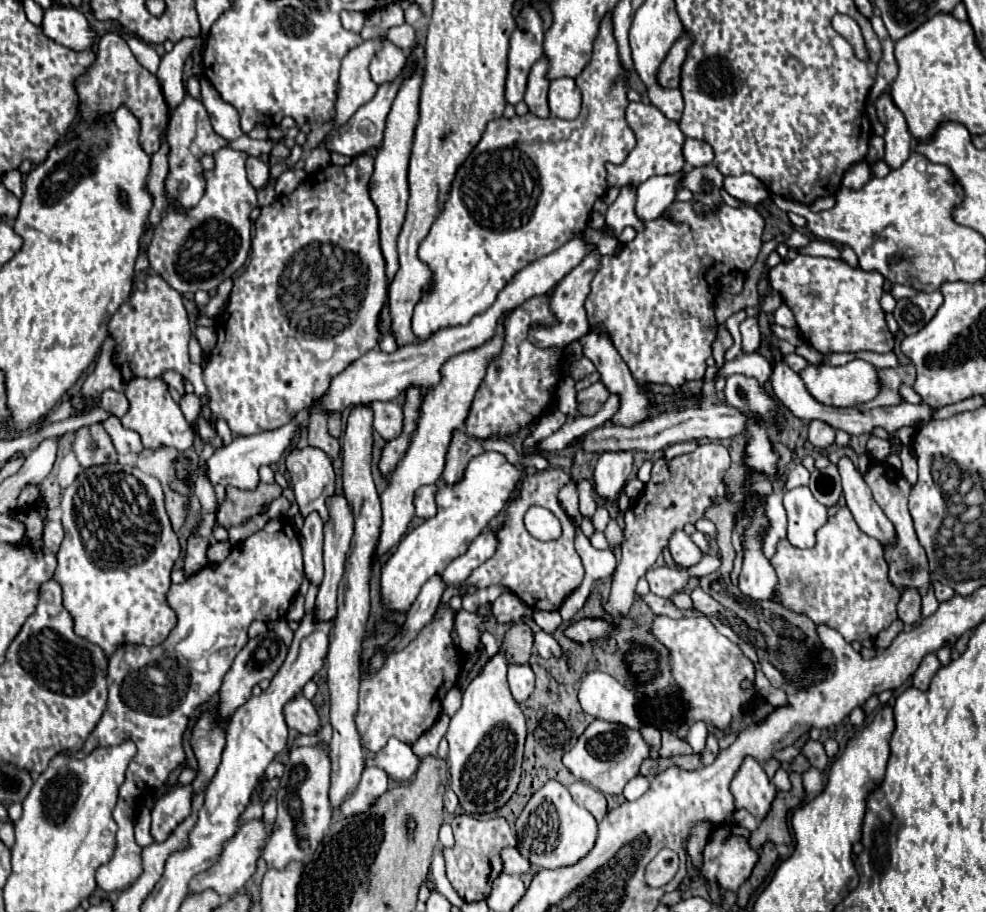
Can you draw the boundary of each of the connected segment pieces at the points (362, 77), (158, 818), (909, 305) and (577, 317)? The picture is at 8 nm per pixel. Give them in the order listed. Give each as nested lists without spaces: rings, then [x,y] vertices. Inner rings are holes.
[[[386,32],[378,34],[360,46],[352,48],[344,60],[342,60],[342,70],[338,78],[338,92],[336,92],[336,110],[334,110],[334,130],[346,124],[350,116],[366,102],[374,98],[374,92],[378,86],[372,82],[368,74],[370,60],[376,56],[376,52],[382,48],[386,40]]]
[[[180,786],[164,794],[152,808],[152,838],[164,842],[170,832],[190,814],[190,786]]]
[[[934,290],[930,294],[918,292],[914,298],[898,300],[894,308],[894,316],[900,330],[908,336],[908,334],[920,332],[934,318],[940,306],[942,306],[940,290]]]
[[[592,250],[552,292],[552,300],[550,300],[550,308],[554,312],[554,316],[558,316],[558,326],[554,328],[532,328],[530,330],[530,340],[542,348],[550,348],[550,346],[558,346],[558,348],[564,348],[568,346],[570,342],[576,342],[580,336],[584,336],[588,330],[590,330],[590,324],[588,324],[588,318],[586,318],[586,308],[584,308],[584,302],[586,302],[586,296],[590,294],[590,284],[592,284],[592,278],[594,274],[598,272],[600,268],[600,258],[602,254],[598,250]]]

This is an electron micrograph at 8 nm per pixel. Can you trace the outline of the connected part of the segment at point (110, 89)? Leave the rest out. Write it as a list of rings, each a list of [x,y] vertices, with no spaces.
[[[104,34],[98,40],[98,56],[96,64],[82,76],[76,84],[78,96],[80,96],[80,112],[84,120],[92,120],[96,114],[114,112],[120,104],[126,104],[132,114],[140,120],[142,132],[140,132],[140,144],[146,148],[146,152],[154,154],[160,146],[160,132],[168,124],[168,106],[162,96],[162,88],[158,84],[158,78],[150,74],[146,68],[138,64],[134,54],[130,52],[126,40],[118,34]]]

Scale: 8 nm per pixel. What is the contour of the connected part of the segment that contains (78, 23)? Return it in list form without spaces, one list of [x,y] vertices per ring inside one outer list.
[[[74,6],[48,8],[44,12],[42,30],[50,40],[74,52],[92,50],[98,40],[98,34],[92,30],[88,18]]]

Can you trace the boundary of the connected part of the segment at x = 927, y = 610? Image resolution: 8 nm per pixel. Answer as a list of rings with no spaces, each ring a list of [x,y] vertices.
[[[930,586],[930,592],[922,598],[922,618],[928,618],[930,614],[934,614],[936,608],[938,608],[938,600],[936,600],[934,590],[932,590],[932,586]]]

